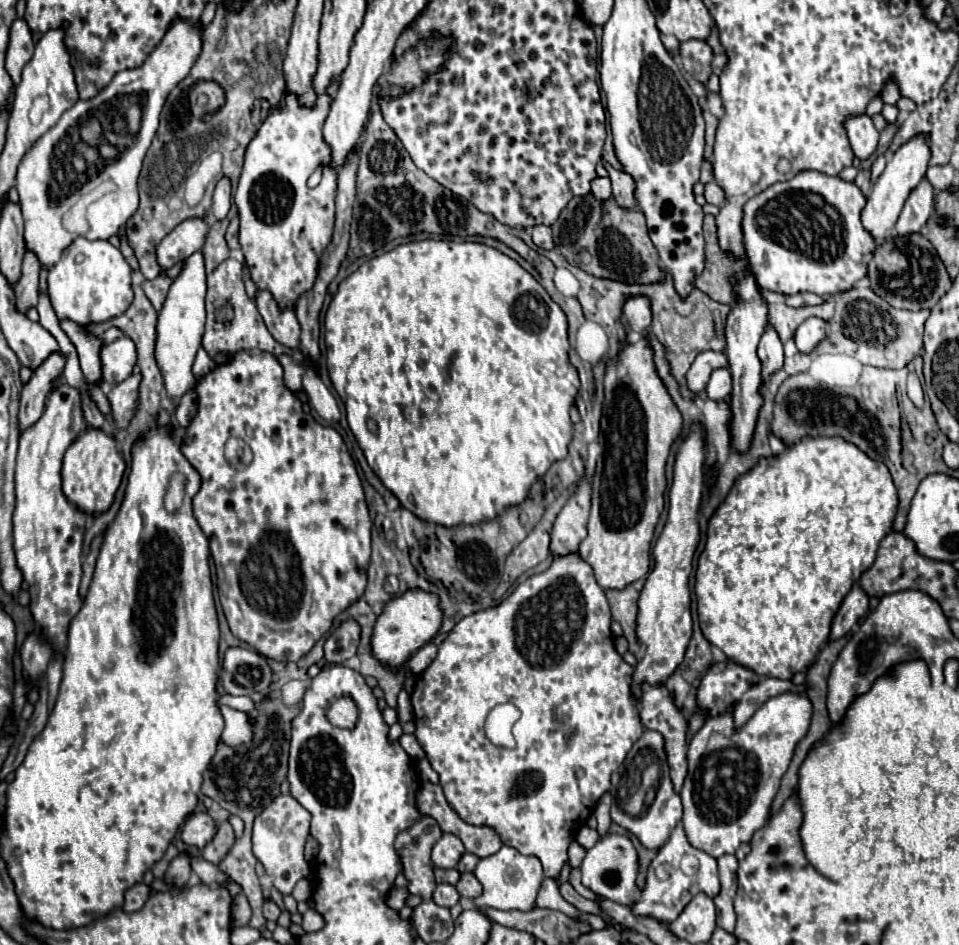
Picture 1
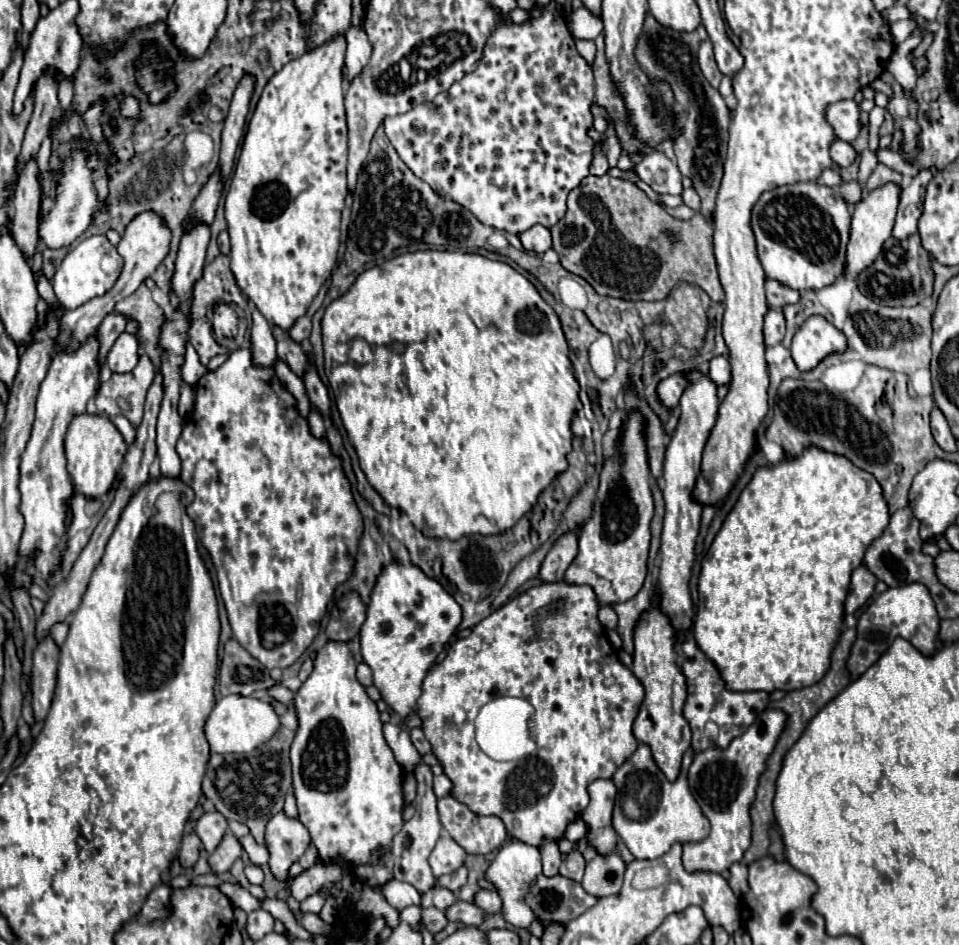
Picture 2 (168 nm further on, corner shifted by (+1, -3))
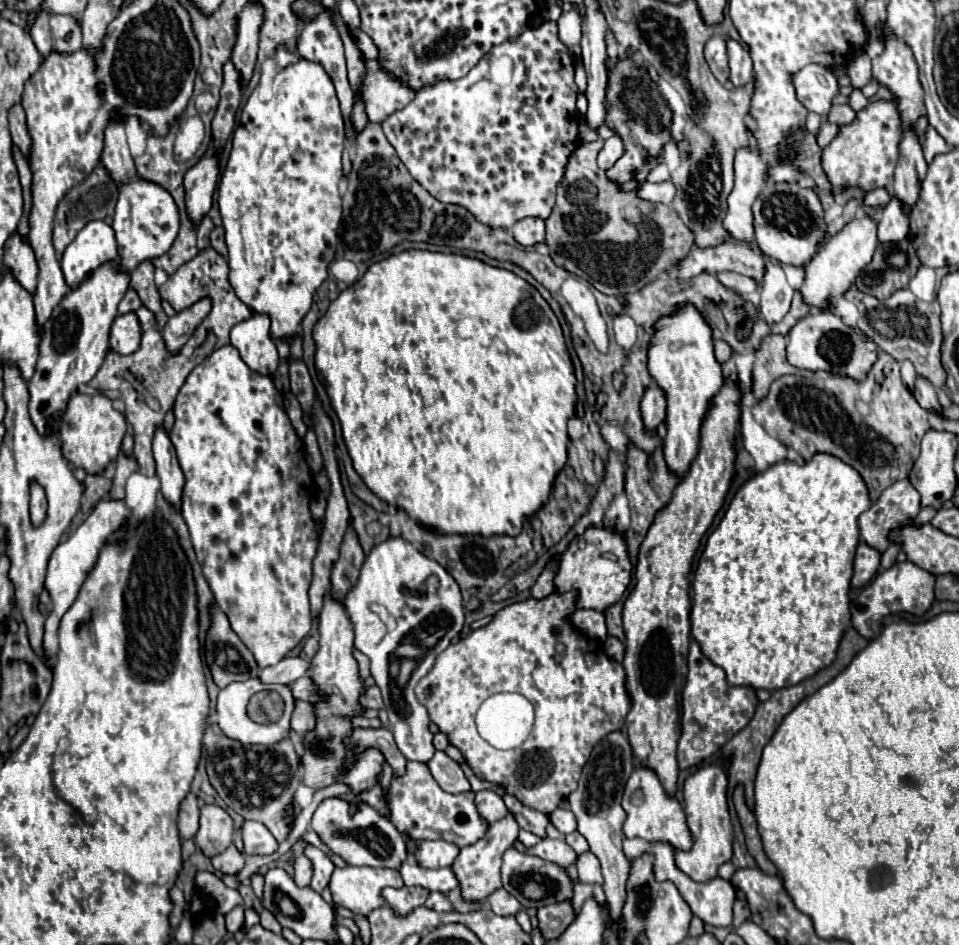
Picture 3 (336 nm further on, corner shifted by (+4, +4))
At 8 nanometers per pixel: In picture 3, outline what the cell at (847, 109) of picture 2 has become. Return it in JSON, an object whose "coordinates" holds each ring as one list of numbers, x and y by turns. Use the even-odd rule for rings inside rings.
{"coordinates":[[808,64,794,74,794,86,798,100,810,110,826,118,832,108,832,100,838,94,836,76,830,70,822,70,818,64]]}

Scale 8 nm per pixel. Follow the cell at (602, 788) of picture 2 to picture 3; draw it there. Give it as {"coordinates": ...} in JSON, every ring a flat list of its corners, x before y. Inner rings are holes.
{"coordinates":[[622,732,608,734,594,748,590,762,584,766,582,776,578,780,578,788,568,798,570,810,578,820,578,832,588,840,590,852,594,852,602,864,602,876,604,876,602,888,608,898,610,918,616,924,622,922,622,908,626,902,626,882,630,874,630,862,622,852,622,838,624,838,622,822,626,820,626,812,620,806,620,798,632,768,634,768,634,756,626,736]]}

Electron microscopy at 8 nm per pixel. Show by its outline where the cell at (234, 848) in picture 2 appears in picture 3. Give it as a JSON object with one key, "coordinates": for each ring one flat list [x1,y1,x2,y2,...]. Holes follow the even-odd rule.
{"coordinates":[[230,844,224,852,220,852,220,854,216,854,212,858,212,864,214,864,216,870,220,870,224,874,238,874,242,870,242,866,244,866,244,858,236,850,236,846]]}

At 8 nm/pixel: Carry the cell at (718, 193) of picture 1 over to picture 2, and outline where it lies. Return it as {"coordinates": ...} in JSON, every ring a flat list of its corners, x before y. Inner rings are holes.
{"coordinates":[[693,187,683,189,681,199,683,199,683,203,685,203,689,209,693,209,693,211,697,211,697,209,699,209,699,195,695,193,695,189,693,189]]}

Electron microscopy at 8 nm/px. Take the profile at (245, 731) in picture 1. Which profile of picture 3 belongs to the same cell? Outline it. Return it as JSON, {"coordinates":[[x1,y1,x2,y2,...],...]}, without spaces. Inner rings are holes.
{"coordinates":[[252,678,252,680,244,680,244,682,232,682,230,686,222,688,220,694,218,694,218,706,216,706,216,712,218,712,218,726,222,730,222,734,226,734,228,738,232,740,238,740,242,744,274,744,274,742,280,742,286,734,288,734,288,728,290,728,290,716,292,716,292,708,294,708,294,698,290,694,290,688,288,686,282,686,282,684,262,684,258,678],[260,690,274,690,282,696,284,700,284,714,278,722,272,722,272,724,256,724,248,718,248,712,246,712,246,706,250,702,250,698,260,692]]}

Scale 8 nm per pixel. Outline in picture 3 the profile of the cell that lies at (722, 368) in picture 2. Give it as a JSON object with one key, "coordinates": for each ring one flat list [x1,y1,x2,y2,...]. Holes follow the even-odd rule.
{"coordinates":[[718,340,718,342,714,342,714,354,716,354,716,360,718,360,720,364,724,364,724,362,730,358,732,350,730,350,730,346,728,346,726,342]]}

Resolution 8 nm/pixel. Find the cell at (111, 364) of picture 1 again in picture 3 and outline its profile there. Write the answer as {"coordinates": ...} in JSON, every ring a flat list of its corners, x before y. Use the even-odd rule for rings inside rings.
{"coordinates":[[130,312,130,314,118,316,110,330,110,350,122,356,134,354,140,346,140,338,142,338,142,332,140,332,136,314]]}

